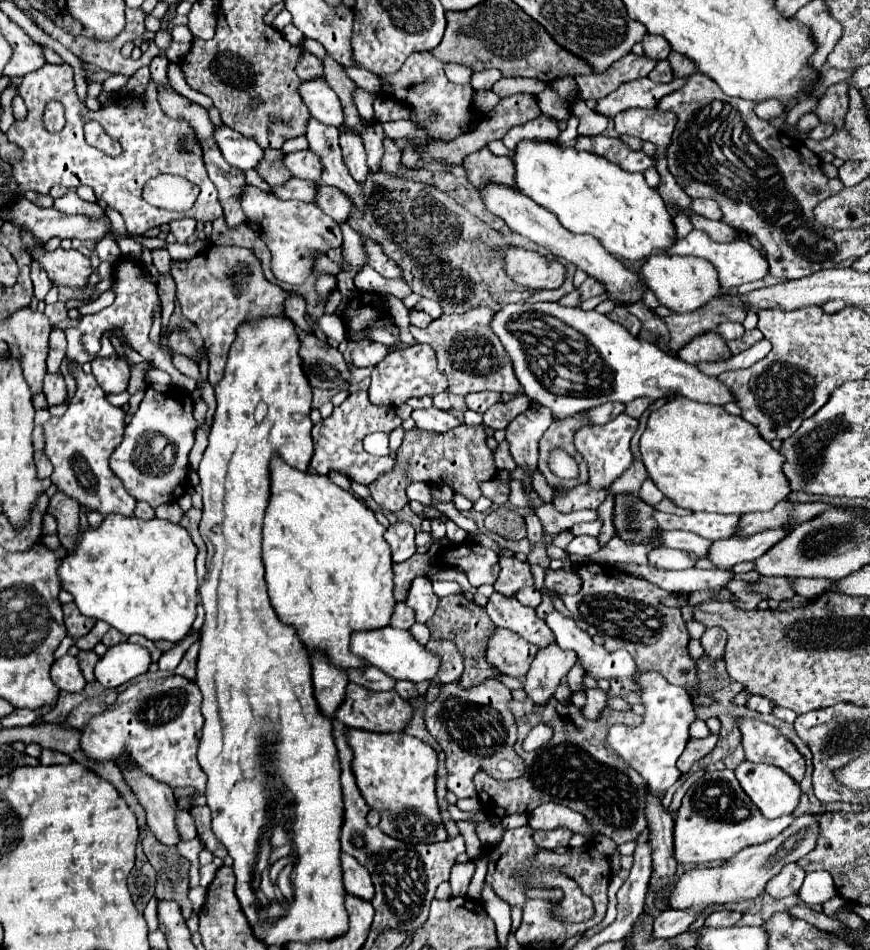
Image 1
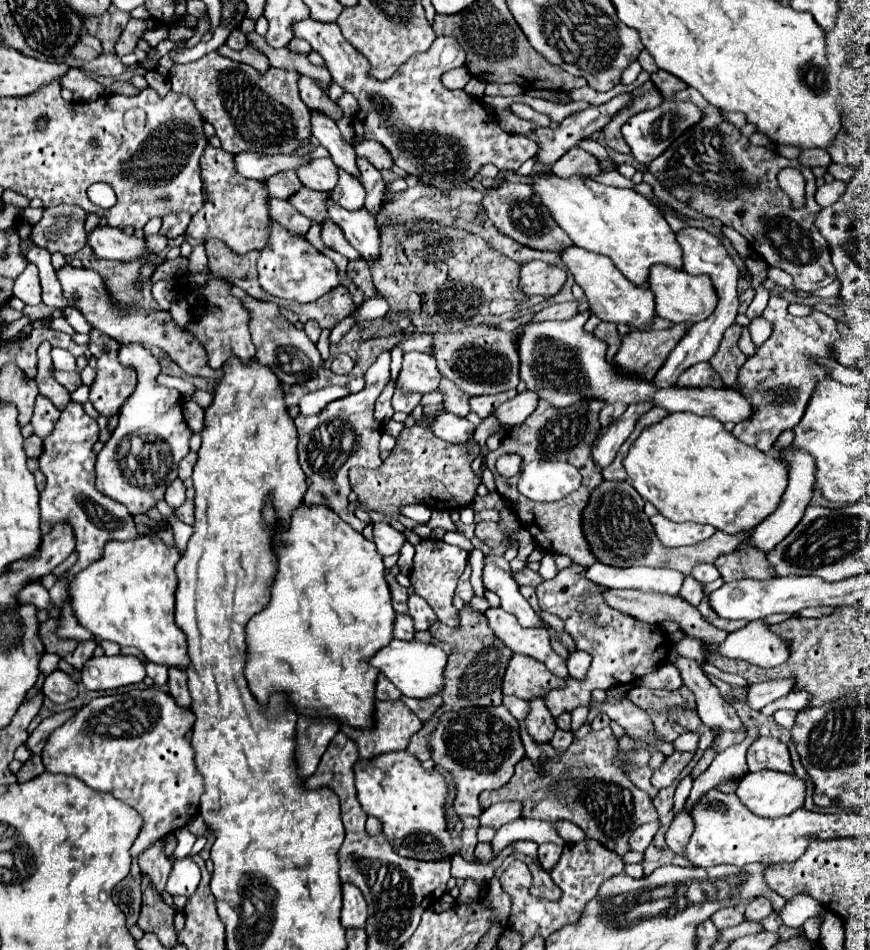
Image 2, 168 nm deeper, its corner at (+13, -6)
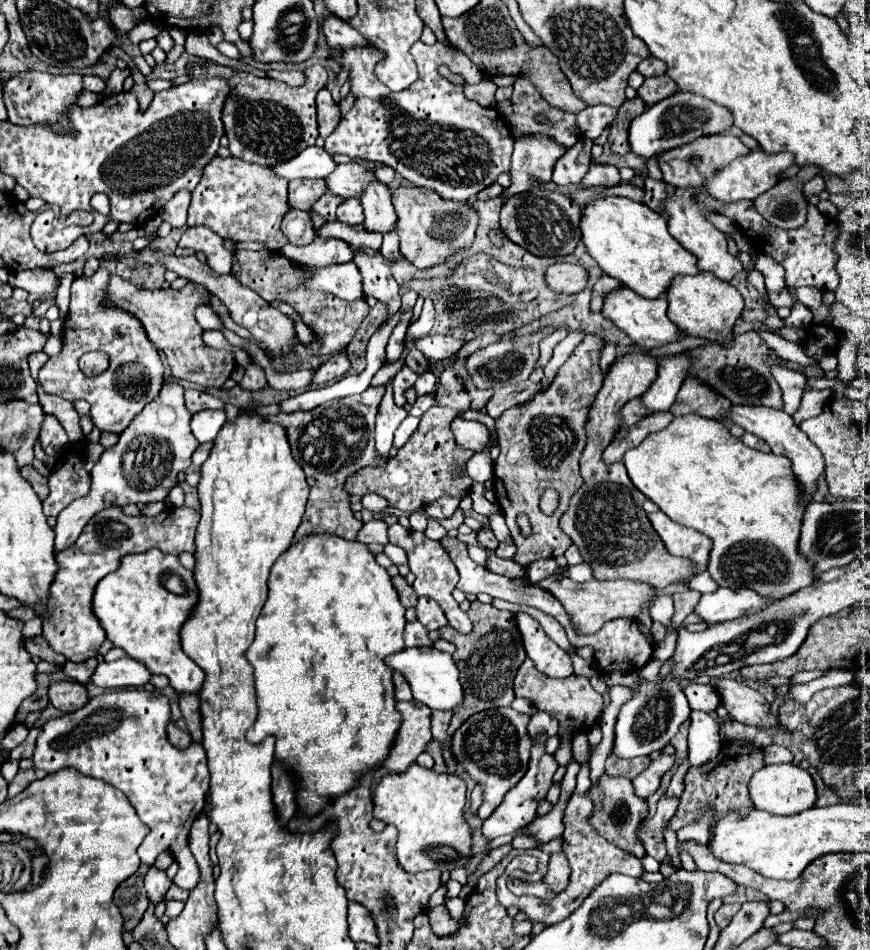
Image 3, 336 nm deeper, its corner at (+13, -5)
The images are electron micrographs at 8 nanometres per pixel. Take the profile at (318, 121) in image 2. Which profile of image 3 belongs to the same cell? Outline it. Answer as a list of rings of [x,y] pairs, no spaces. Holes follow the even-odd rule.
[[[376,181],[376,183],[368,183],[368,187],[364,187],[364,195],[360,197],[362,207],[364,207],[364,225],[370,231],[390,231],[394,221],[396,221],[396,213],[392,207],[392,197],[390,191],[384,183]]]

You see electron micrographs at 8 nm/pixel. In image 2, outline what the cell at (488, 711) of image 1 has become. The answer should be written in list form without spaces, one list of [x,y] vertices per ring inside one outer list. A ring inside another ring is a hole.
[[[506,706],[490,708],[462,708],[458,712],[444,712],[436,732],[430,736],[432,760],[446,768],[458,788],[454,810],[460,818],[482,814],[478,796],[484,790],[502,788],[514,774],[514,766],[524,758],[520,740],[520,724]]]

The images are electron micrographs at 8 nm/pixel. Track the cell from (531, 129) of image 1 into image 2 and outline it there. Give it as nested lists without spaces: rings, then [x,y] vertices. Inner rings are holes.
[[[308,18],[308,20],[302,20],[300,24],[294,24],[292,32],[296,38],[304,38],[312,46],[312,50],[324,58],[326,68],[330,70],[334,82],[338,82],[346,92],[356,96],[358,112],[352,120],[352,126],[354,126],[352,144],[356,146],[364,140],[380,142],[390,152],[394,164],[400,166],[402,170],[406,170],[406,174],[416,176],[422,184],[436,186],[438,190],[448,192],[448,190],[452,190],[456,186],[464,186],[468,180],[472,180],[484,164],[494,164],[500,170],[518,170],[528,158],[534,156],[536,146],[532,144],[532,140],[528,140],[526,136],[516,136],[516,134],[504,132],[496,124],[496,116],[488,114],[488,110],[482,106],[482,102],[478,98],[468,96],[464,90],[448,90],[442,86],[440,78],[444,72],[466,66],[466,52],[456,42],[456,38],[438,36],[426,52],[414,54],[406,62],[408,66],[402,66],[400,72],[396,72],[396,76],[392,76],[386,82],[380,82],[380,80],[368,78],[368,70],[370,70],[368,60],[342,36],[338,24],[320,24],[320,22]]]

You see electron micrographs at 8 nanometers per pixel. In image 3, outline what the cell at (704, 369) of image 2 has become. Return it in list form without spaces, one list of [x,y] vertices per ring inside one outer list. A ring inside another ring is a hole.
[[[686,379],[670,411],[672,415],[696,413],[708,419],[720,419],[730,405],[732,403],[728,403],[728,399],[716,395],[716,391],[712,391],[706,383],[700,383],[700,379]]]

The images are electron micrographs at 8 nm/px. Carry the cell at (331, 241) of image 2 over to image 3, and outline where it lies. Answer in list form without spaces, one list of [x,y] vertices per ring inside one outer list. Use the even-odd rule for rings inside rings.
[[[316,237],[306,247],[294,247],[288,243],[286,247],[282,247],[280,253],[284,253],[292,261],[316,267],[326,267],[332,263],[348,263],[354,257],[354,251],[352,247],[348,247],[348,243],[340,243],[340,239],[320,239],[320,237]]]

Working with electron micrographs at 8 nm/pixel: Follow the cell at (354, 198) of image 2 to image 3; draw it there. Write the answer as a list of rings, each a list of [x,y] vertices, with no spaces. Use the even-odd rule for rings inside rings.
[[[344,199],[344,203],[338,207],[338,221],[358,225],[364,221],[360,199]]]

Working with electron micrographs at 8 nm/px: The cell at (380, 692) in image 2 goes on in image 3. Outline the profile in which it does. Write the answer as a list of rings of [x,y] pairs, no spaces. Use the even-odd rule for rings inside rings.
[[[394,673],[394,695],[398,701],[410,701],[412,699],[412,693],[410,693],[410,687],[408,683],[404,681],[404,677],[400,673]]]

